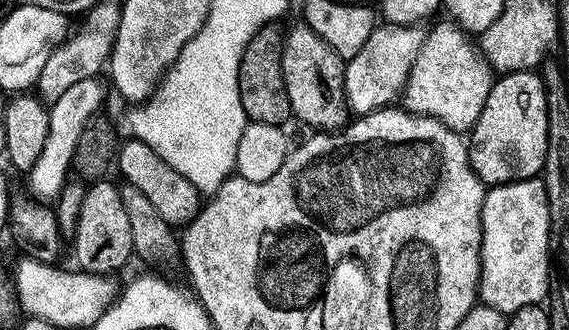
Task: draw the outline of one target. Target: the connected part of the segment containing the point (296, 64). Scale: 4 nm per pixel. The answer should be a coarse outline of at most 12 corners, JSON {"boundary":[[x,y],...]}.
{"boundary":[[306,23],[285,32],[283,89],[296,121],[339,130],[343,57]]}

